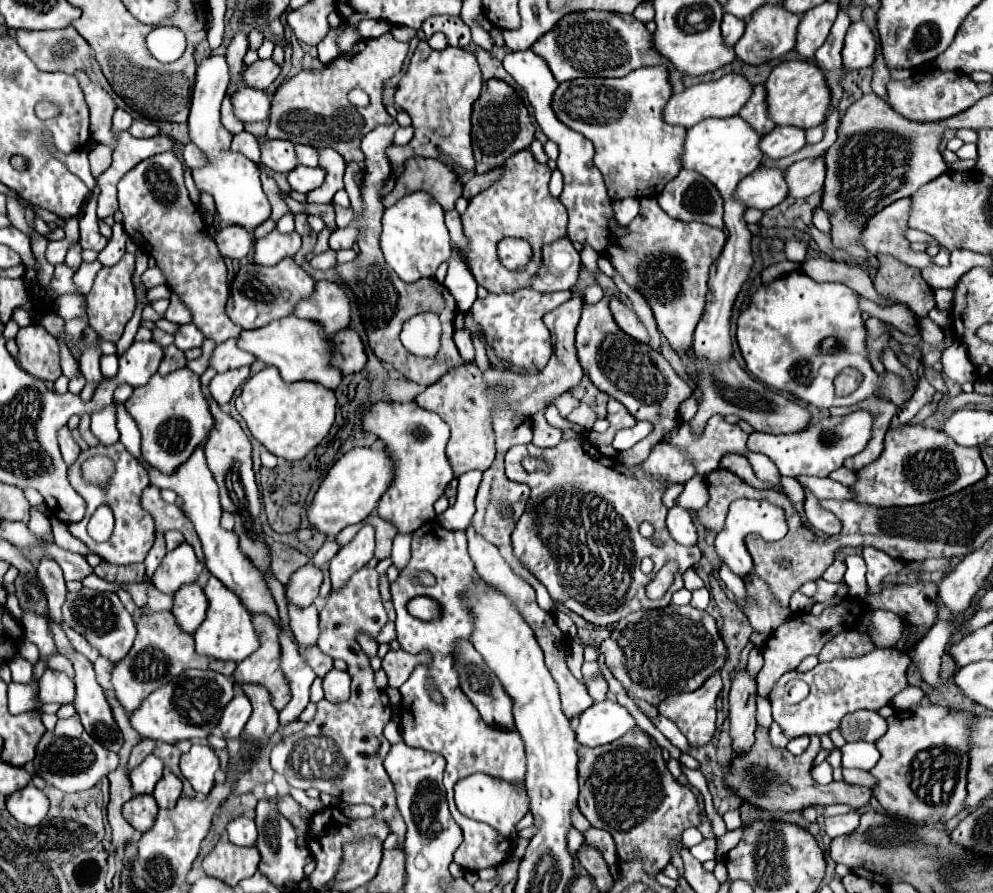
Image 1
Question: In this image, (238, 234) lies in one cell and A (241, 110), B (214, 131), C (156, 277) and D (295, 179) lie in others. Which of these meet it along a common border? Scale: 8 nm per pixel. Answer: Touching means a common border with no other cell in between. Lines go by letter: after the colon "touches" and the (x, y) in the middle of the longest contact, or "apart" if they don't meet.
A: apart
B: touches (238, 224)
C: apart
D: apart

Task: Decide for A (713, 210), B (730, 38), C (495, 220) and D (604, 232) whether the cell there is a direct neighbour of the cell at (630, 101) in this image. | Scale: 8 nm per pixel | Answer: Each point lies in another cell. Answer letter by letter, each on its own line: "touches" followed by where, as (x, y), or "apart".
A: touches (668, 182)
B: apart
C: apart
D: touches (585, 137)

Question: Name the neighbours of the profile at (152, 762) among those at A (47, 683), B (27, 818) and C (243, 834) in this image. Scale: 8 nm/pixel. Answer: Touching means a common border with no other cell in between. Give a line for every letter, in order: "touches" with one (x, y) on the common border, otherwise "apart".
A: apart
B: apart
C: apart

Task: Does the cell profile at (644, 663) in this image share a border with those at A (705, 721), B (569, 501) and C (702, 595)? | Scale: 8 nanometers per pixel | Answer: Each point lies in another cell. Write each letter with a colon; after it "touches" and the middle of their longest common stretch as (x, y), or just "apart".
A: touches (688, 691)
B: touches (627, 616)
C: touches (696, 608)

